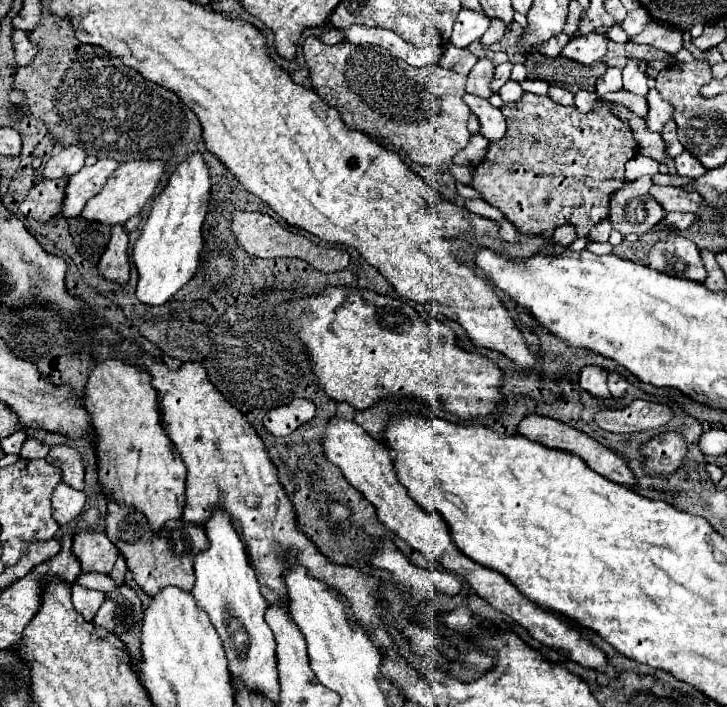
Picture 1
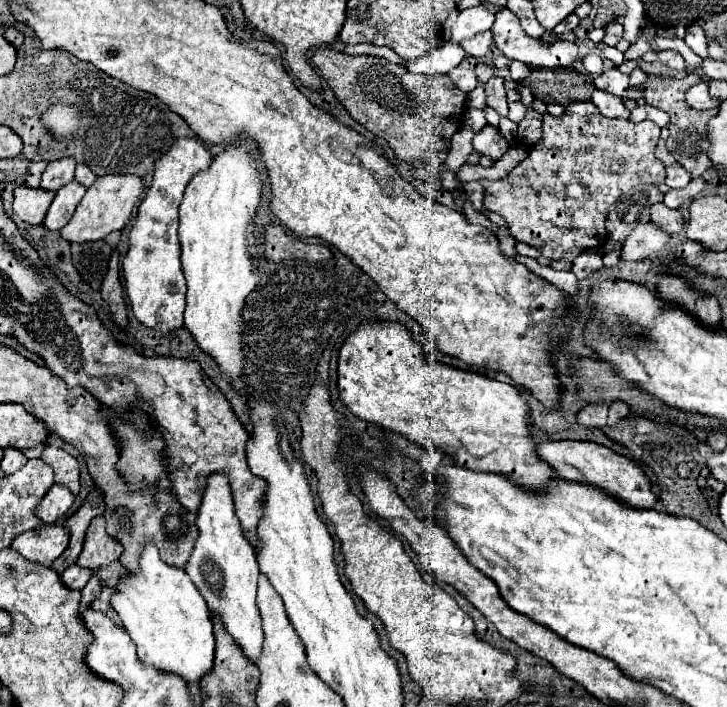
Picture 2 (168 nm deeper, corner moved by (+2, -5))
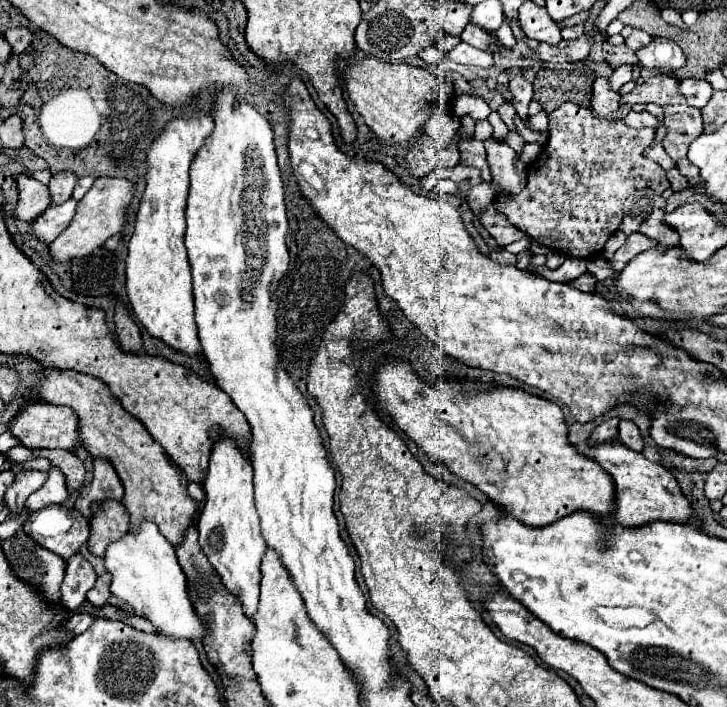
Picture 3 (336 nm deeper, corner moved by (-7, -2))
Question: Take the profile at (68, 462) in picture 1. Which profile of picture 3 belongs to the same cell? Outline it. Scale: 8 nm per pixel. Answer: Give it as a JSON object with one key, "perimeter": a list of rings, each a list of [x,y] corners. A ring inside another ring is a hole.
{"perimeter":[[[33,450],[33,454],[51,460],[51,464],[57,466],[65,474],[69,492],[75,492],[83,486],[87,472],[85,472],[83,462],[71,450]]]}

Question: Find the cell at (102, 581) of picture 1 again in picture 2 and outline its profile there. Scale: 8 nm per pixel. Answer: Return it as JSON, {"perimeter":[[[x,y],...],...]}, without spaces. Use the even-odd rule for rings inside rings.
{"perimeter":[[[70,565],[68,569],[64,569],[64,573],[60,573],[60,579],[64,581],[64,585],[68,585],[68,589],[76,589],[76,591],[82,591],[90,577],[92,577],[92,571],[84,569],[80,565]]]}

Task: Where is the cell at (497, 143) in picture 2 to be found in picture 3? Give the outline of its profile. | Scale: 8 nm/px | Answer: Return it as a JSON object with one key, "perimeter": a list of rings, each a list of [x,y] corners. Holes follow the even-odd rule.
{"perimeter":[[[487,138],[485,150],[497,190],[521,192],[527,182],[527,166],[517,158],[517,152],[505,140],[497,138]]]}

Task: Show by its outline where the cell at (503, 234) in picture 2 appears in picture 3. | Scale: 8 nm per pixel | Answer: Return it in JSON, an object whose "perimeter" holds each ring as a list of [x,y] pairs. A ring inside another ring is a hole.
{"perimeter":[[[568,256],[565,262],[555,270],[551,270],[545,265],[533,266],[530,264],[529,268],[533,271],[533,273],[540,274],[544,278],[547,278],[547,280],[567,283],[575,278],[578,278],[587,271],[586,260],[586,258]]]}

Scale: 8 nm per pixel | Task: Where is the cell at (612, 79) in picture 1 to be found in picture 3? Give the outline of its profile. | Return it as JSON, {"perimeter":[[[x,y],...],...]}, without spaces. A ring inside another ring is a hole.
{"perimeter":[[[623,64],[623,66],[615,68],[615,72],[613,72],[613,74],[611,74],[611,78],[609,78],[611,88],[613,88],[615,92],[619,92],[619,90],[621,90],[621,86],[623,86],[623,84],[627,84],[627,82],[631,80],[631,74],[633,74],[633,68],[631,68],[629,64]]]}

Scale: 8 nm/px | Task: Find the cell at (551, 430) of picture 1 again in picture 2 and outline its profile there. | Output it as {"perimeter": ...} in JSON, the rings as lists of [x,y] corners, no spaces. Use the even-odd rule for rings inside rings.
{"perimeter":[[[546,441],[538,445],[538,453],[544,461],[552,465],[554,473],[560,479],[598,487],[628,507],[654,509],[658,501],[658,495],[652,491],[652,483],[646,477],[644,469],[638,467],[630,457],[620,455],[604,445],[590,443],[590,441]]]}

